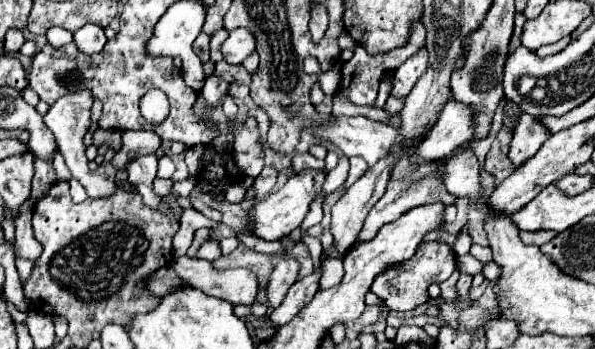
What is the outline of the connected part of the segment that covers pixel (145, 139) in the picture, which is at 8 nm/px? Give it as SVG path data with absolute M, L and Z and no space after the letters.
M125 130L121 150L115 154L111 164L117 170L125 170L127 162L131 162L131 158L143 156L143 154L155 154L159 146L161 146L161 138L155 132L131 132L131 130Z

